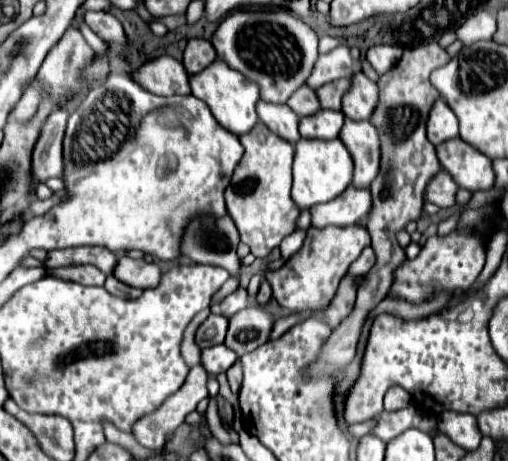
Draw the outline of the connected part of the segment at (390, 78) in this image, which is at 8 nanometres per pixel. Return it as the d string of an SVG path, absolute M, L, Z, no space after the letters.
M439 43L417 45L415 49L405 49L401 61L391 71L381 75L377 83L379 105L371 117L371 123L377 127L379 137L381 137L381 169L369 187L373 195L373 211L371 211L371 217L367 219L367 231L373 241L371 247L377 255L377 263L359 283L357 301L355 301L353 311L333 329L331 337L323 345L323 355L319 357L319 363L311 369L315 373L339 371L355 359L361 329L369 313L375 309L379 301L387 297L393 285L395 269L407 259L405 251L401 249L397 241L397 233L403 231L409 221L417 221L421 217L423 191L427 187L427 181L441 169L437 151L425 135L427 115L433 103L439 99L439 91L431 85L429 75L433 69L443 67L449 61L451 61L451 55Z

